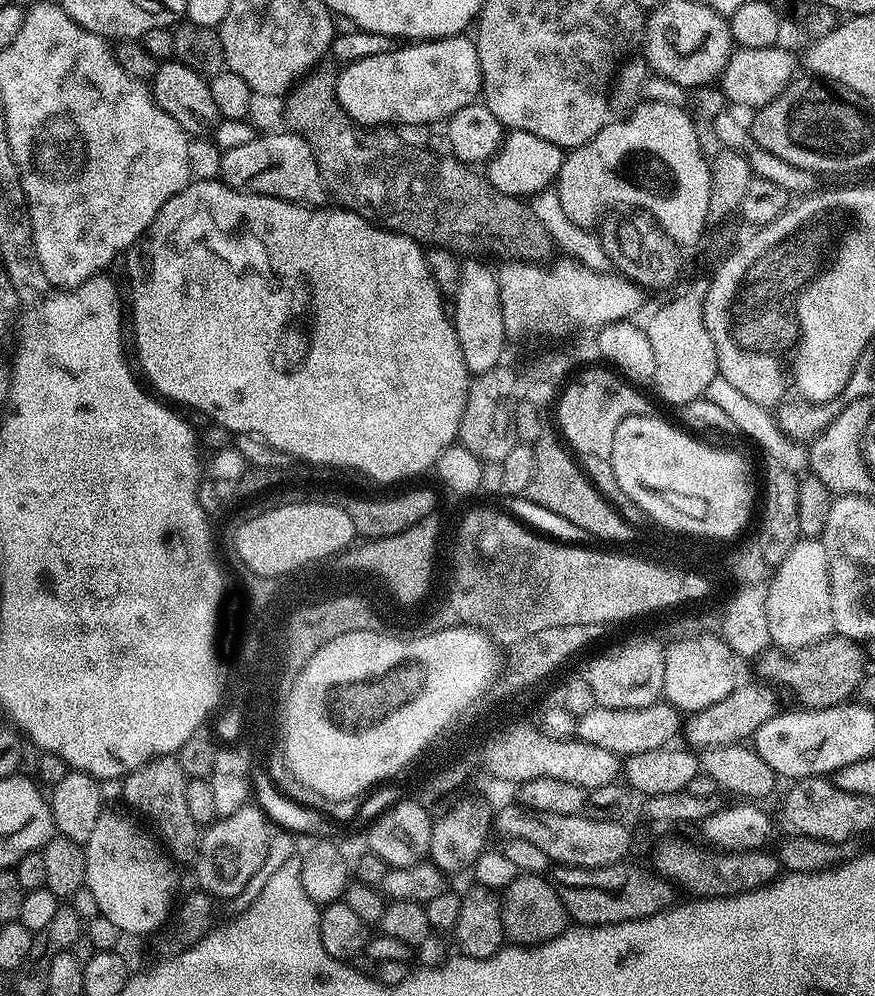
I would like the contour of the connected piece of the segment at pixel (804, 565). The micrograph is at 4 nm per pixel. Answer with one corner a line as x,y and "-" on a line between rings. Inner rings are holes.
801,538
796,541
795,546
788,551
788,557
780,564
775,565
772,578
767,581
769,596
766,598
766,617
770,628
771,643
778,648
805,648
811,644
817,644
819,640
824,640
827,636
833,635
836,623
834,622
834,610
830,606
830,562
826,558
826,546
820,538

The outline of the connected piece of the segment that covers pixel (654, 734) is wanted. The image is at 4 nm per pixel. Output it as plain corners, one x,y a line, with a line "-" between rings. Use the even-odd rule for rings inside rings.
657,702
645,708
593,708
582,714
576,721
575,739
610,750
610,754
627,758
634,754
646,754
658,750
669,743
672,735
677,735
677,709
667,702

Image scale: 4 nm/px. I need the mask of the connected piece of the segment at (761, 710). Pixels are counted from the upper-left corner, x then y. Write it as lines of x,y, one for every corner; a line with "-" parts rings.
737,683
736,689
722,702
714,702
714,706
706,706
706,710
691,713
688,720
683,721
682,736
684,732
683,743
692,750
707,750
709,748
721,748
727,744
739,744
748,742
755,737
758,726
762,726
771,718
777,715
776,700
773,689
765,686
763,683
756,684

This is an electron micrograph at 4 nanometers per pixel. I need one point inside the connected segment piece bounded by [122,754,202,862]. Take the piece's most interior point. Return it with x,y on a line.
157,788

